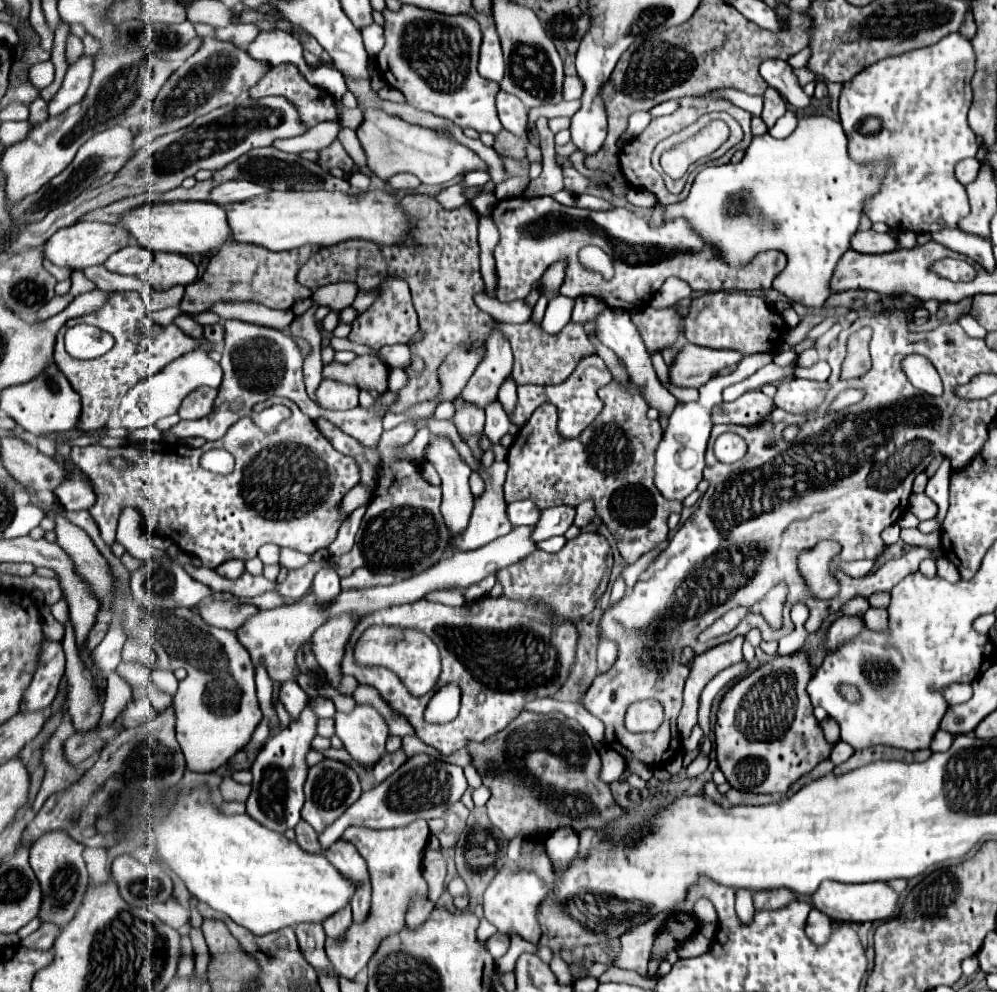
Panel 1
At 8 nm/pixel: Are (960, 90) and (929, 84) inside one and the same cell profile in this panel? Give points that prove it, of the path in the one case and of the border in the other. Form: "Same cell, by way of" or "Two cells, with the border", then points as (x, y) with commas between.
Same cell, by way of (946, 86)

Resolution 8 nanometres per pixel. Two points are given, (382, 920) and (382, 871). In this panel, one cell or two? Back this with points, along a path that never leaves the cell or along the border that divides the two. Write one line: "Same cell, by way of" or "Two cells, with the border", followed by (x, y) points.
Same cell, by way of (379, 896)

